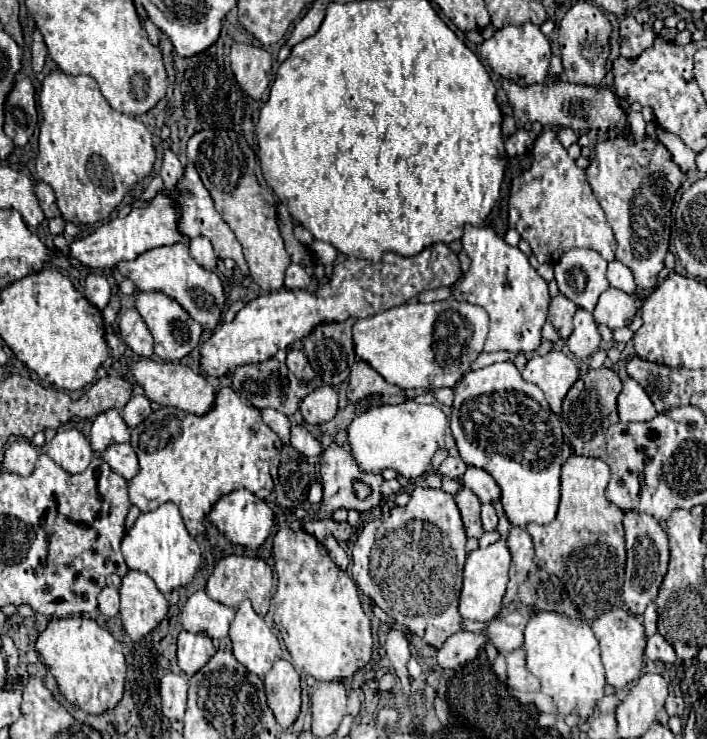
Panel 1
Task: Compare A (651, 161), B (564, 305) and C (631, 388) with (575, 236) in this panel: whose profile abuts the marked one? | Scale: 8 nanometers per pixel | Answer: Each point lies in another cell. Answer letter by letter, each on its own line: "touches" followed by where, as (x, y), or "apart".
A: touches (603, 212)
B: apart
C: apart

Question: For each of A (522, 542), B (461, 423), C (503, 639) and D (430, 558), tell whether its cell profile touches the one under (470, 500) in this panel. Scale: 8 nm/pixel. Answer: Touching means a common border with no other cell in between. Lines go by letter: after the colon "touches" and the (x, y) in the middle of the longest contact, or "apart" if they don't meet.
A: apart
B: apart
C: apart
D: touches (460, 516)

